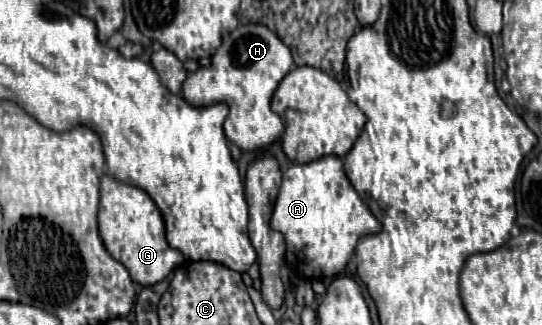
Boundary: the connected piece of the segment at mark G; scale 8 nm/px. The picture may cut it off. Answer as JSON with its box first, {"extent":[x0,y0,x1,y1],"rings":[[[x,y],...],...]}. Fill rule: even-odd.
{"extent":[99,174,183,286],"rings":[[[109,174],[101,176],[99,236],[107,252],[121,262],[129,270],[133,282],[141,286],[153,286],[161,282],[177,264],[183,262],[181,252],[167,244],[163,216],[149,194],[137,186],[123,184]]]}

